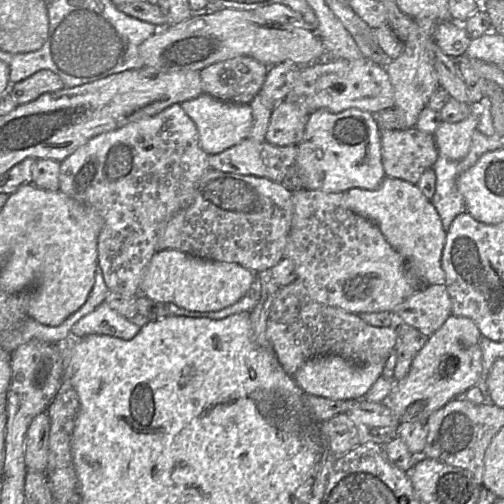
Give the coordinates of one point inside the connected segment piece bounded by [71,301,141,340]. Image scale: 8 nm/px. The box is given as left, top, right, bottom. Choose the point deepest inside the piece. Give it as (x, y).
(104, 320)

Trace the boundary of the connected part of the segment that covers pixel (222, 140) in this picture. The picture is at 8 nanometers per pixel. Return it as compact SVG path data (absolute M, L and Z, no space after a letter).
M202 93L192 100L182 102L180 106L195 123L200 147L208 155L221 153L249 138L253 124L252 108L249 104L224 102Z

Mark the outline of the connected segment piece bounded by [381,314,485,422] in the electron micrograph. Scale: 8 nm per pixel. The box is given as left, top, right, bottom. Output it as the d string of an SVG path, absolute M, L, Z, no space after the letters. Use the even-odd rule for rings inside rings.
M451 314L439 329L430 334L414 357L408 374L396 382L394 389L381 403L401 422L426 421L436 410L452 399L463 396L478 381L483 381L481 336L472 319Z

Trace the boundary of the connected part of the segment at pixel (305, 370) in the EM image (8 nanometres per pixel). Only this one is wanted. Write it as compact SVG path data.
M337 355L317 356L307 360L291 375L296 385L306 394L334 400L362 399L381 376L385 360L377 363L355 364Z

